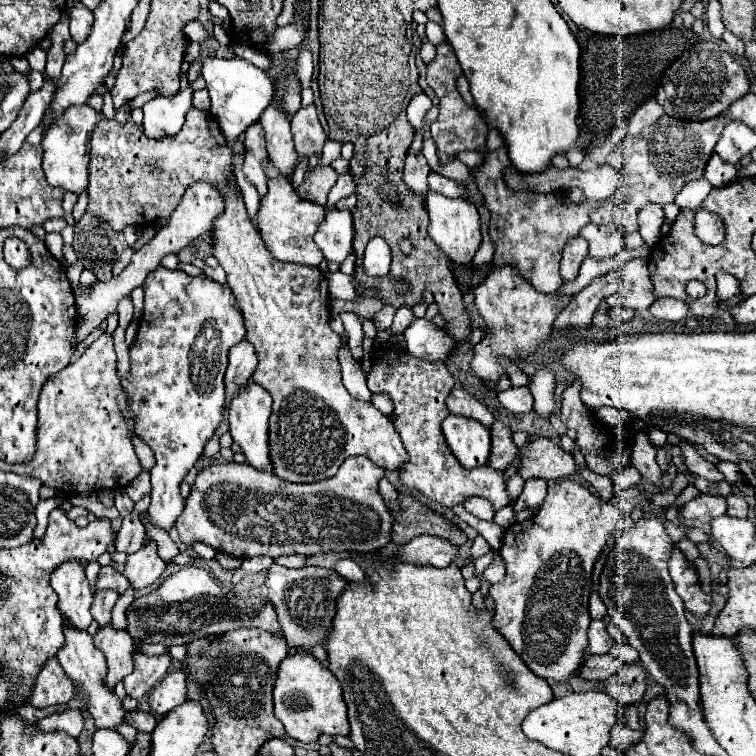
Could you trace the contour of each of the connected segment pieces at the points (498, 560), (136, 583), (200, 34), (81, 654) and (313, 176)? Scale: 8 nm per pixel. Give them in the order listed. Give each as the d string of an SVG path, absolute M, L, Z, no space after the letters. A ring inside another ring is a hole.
M496 555L494 561L484 569L484 577L494 585L494 583L498 583L498 581L504 577L504 571L506 571L504 559L502 559L500 555Z
M152 541L150 545L142 547L140 551L128 555L126 569L122 575L130 581L134 591L140 591L140 589L150 587L154 581L158 581L160 575L164 573L164 569L166 569L166 563L158 557L156 543Z
M192 21L192 23L186 25L186 35L188 35L188 39L194 41L194 43L202 43L202 41L208 39L208 31L206 31L204 25L198 23L198 21Z
M64 629L64 635L66 635L66 643L64 643L64 649L60 649L58 661L60 661L62 669L66 671L66 675L74 681L74 687L76 687L76 693L74 693L72 701L68 703L68 709L88 711L98 729L116 729L118 725L128 723L128 725L132 725L134 729L138 729L142 733L152 733L154 727L156 727L154 715L144 713L144 711L126 711L122 707L122 701L104 683L104 677L106 677L104 653L100 653L100 649L94 647L92 637L86 631L80 633L78 629Z
M316 165L304 177L304 181L296 187L296 193L302 199L308 199L308 201L316 201L320 205L326 205L326 195L332 189L332 185L336 183L336 179L338 179L338 173L330 165L326 165L326 167Z

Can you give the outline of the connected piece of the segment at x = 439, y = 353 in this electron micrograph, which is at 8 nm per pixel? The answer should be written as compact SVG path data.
M416 319L406 331L404 331L408 353L414 357L420 357L424 361L440 361L444 363L450 357L450 351L454 349L454 339L432 325L426 319Z

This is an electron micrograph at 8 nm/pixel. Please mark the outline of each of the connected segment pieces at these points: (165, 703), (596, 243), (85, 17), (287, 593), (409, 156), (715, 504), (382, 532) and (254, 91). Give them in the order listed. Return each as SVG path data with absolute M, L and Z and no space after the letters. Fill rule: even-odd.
M172 671L168 673L148 695L148 705L152 713L166 715L174 707L182 705L186 701L186 675L182 671Z
M594 225L582 227L580 235L588 241L588 257L608 259L624 249L624 233L614 225Z
M72 1L70 3L70 35L76 43L86 41L86 37L92 31L92 23L94 23L94 13L86 9L80 1Z
M272 565L266 571L268 599L276 605L276 613L280 613L280 625L284 625L284 637L296 653L308 653L312 645L324 643L332 623L332 613L336 611L336 597L342 593L344 585L344 577L332 569L322 567L286 569Z
M406 153L406 167L404 167L404 181L414 193L426 193L428 191L428 177L430 165L426 163L422 153Z
M700 495L686 505L682 505L680 515L684 519L694 519L700 523L710 523L712 519L720 517L726 513L726 499L716 497L716 495Z
M364 455L348 457L334 477L310 485L288 481L284 483L274 473L254 469L248 463L210 465L196 475L196 481L186 499L186 507L176 521L176 529L180 533L180 541L186 547L192 547L196 541L200 541L214 547L216 551L224 551L234 557L278 557L292 553L316 555L330 551L374 553L390 543L392 529L392 515L378 493L378 479L382 475L384 469Z
M208 57L202 65L202 77L206 79L206 89L210 93L212 101L212 117L216 117L224 137L228 141L236 141L240 133L244 133L250 125L258 123L260 113L270 105L272 101L272 79L260 71L250 61L244 61L240 57L232 59L220 59L220 57Z

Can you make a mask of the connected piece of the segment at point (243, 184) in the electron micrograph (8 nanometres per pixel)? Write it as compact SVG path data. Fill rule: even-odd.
M238 154L234 155L234 175L236 177L237 183L242 190L242 197L246 205L248 215L254 225L256 226L256 216L260 207L261 198L256 191L256 188L246 179L242 169L244 163L244 155Z

